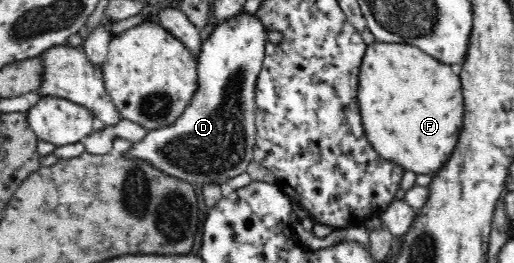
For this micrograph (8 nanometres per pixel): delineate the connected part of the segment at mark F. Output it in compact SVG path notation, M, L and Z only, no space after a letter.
M377 40L368 44L359 71L357 100L365 135L376 153L416 174L438 172L460 137L464 111L460 85L457 70L454 75L450 65L428 57L414 45Z

